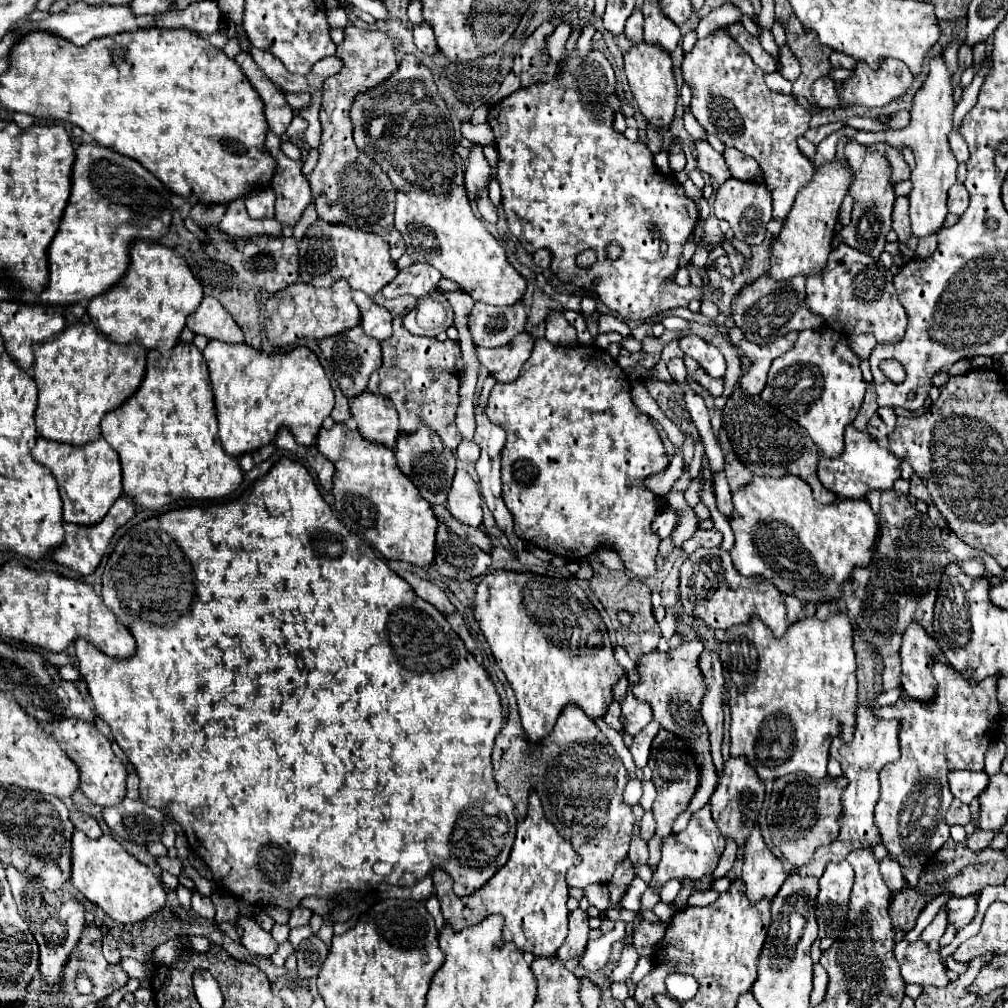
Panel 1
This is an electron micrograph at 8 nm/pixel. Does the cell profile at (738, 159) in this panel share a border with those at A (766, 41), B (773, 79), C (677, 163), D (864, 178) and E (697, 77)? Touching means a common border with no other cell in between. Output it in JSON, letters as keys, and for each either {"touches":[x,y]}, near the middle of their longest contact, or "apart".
{"A":"apart","B":"apart","C":"apart","D":"apart","E":{"touches":[750,157]}}

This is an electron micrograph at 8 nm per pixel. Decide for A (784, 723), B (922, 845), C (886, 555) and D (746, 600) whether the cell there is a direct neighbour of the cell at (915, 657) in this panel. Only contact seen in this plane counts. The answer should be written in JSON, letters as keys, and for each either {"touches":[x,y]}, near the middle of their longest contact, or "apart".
{"A":"apart","B":{"touches":[933,678]},"C":{"touches":[901,641]},"D":"apart"}

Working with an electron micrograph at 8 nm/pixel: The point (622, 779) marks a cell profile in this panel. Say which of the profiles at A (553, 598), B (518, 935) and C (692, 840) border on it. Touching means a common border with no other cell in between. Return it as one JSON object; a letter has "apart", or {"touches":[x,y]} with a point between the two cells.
{"A":{"touches":[557,719]},"B":{"touches":[556,829]},"C":"apart"}

